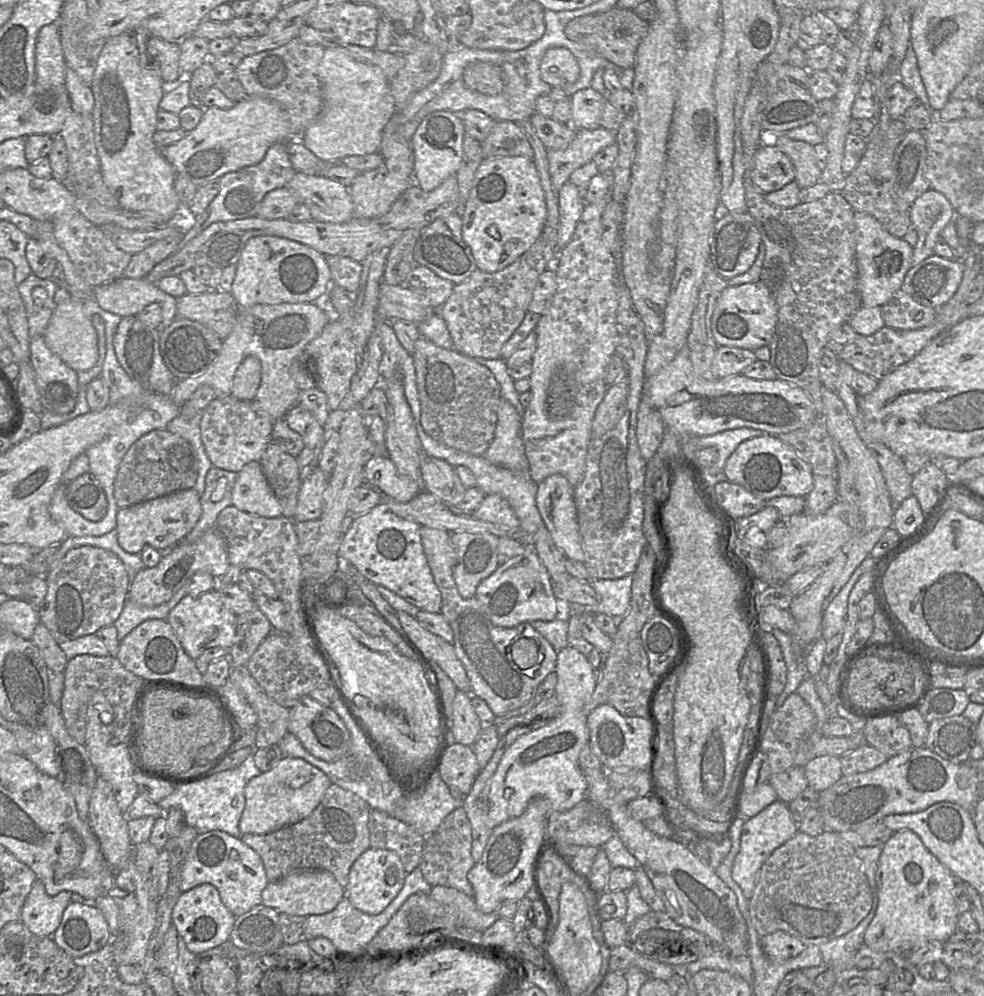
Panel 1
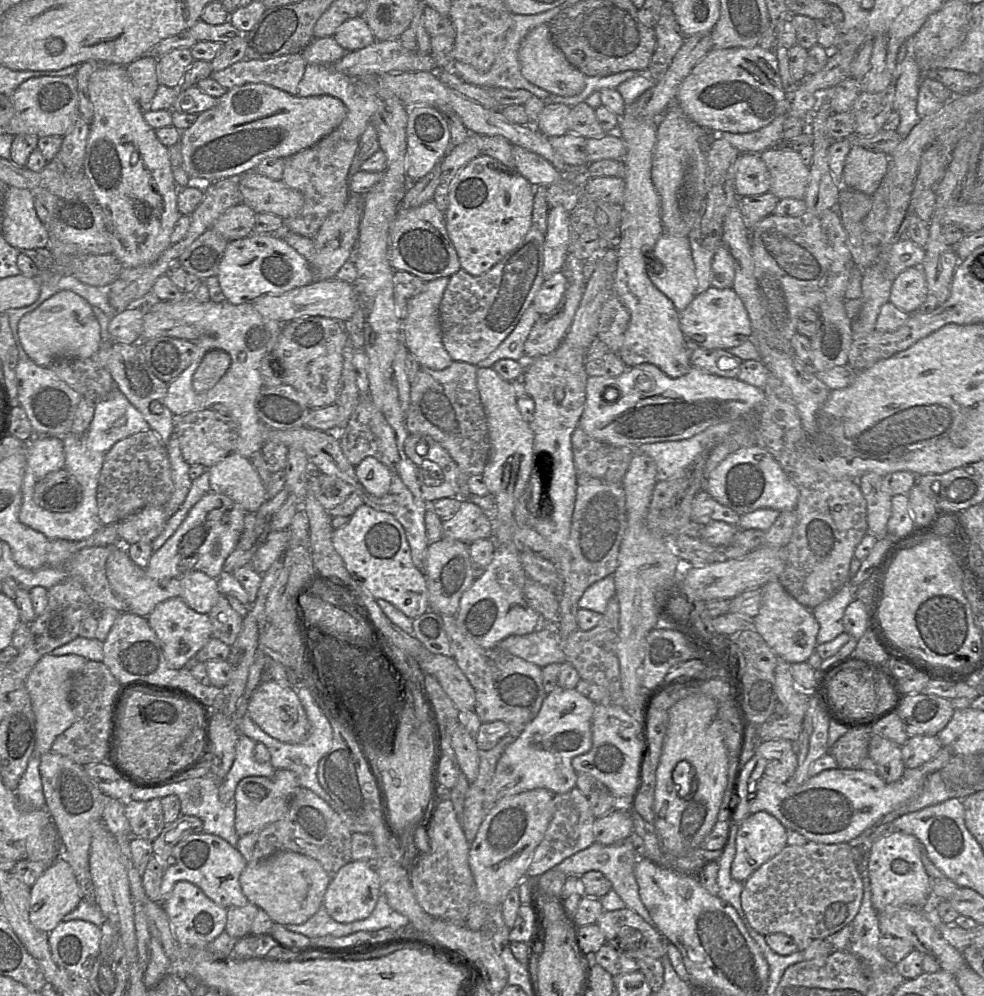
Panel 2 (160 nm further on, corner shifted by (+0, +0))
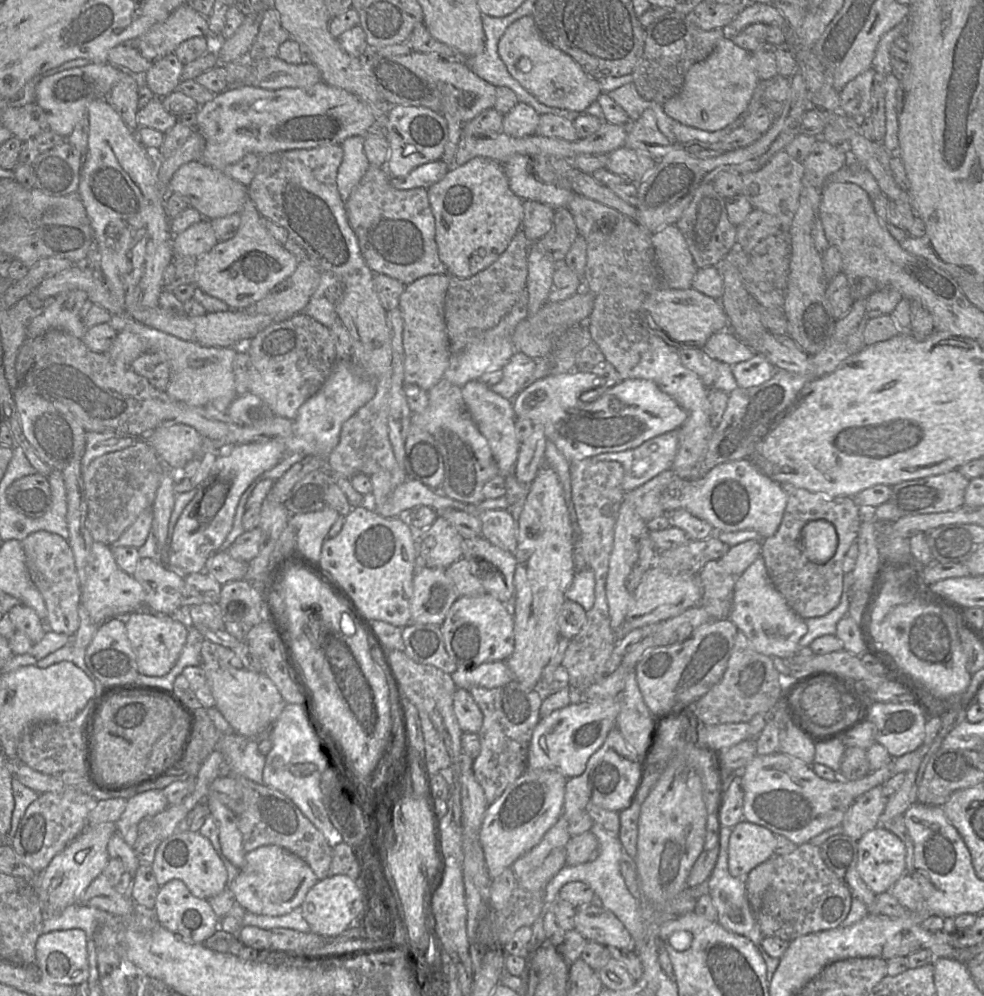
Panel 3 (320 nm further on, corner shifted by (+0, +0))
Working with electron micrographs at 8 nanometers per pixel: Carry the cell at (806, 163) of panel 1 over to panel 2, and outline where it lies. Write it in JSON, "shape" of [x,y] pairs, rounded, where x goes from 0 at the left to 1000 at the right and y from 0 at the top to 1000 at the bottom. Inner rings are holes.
{"shape":[[[780,149],[772,155],[784,176],[785,193],[791,200],[816,200],[823,178],[822,167],[814,159],[810,151],[803,149]]]}

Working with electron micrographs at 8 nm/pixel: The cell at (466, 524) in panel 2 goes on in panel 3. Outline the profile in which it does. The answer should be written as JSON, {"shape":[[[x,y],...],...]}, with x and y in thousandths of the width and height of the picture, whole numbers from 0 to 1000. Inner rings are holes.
{"shape":[[[445,519],[442,524],[434,531],[429,532],[428,536],[423,542],[423,559],[427,559],[431,563],[431,570],[454,570],[459,565],[463,564],[470,559],[470,544],[472,540],[466,536],[466,534],[456,526],[454,522],[450,519]]]}

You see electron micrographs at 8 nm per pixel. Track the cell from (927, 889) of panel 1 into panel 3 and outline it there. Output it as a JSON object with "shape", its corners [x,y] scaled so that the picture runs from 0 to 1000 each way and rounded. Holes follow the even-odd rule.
{"shape":[[[890,830],[872,844],[871,874],[890,899],[900,897],[921,877],[921,851],[905,834]]]}

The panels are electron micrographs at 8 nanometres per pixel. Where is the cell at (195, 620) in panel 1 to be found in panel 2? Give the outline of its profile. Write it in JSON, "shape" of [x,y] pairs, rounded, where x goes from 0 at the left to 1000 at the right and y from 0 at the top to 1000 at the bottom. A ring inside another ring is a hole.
{"shape":[[[183,598],[162,605],[148,620],[163,644],[170,668],[175,672],[185,672],[215,641],[211,617],[195,612]]]}

